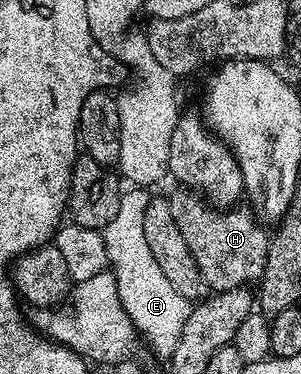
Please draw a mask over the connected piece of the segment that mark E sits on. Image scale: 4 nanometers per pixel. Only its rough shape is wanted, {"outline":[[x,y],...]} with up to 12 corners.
{"outline":[[132,186],[102,229],[125,313],[170,357],[192,300],[145,241],[153,195]]}

